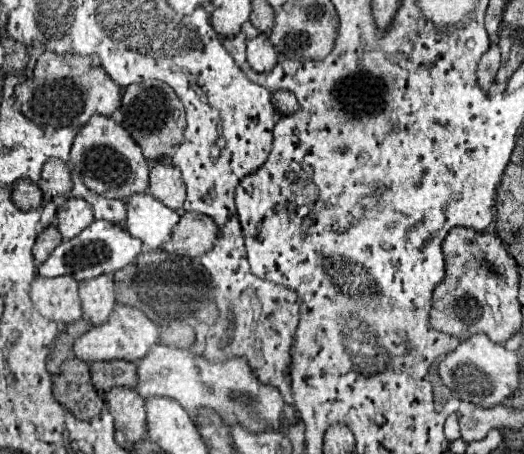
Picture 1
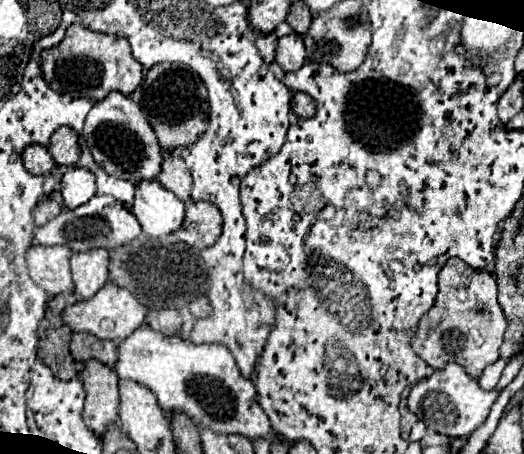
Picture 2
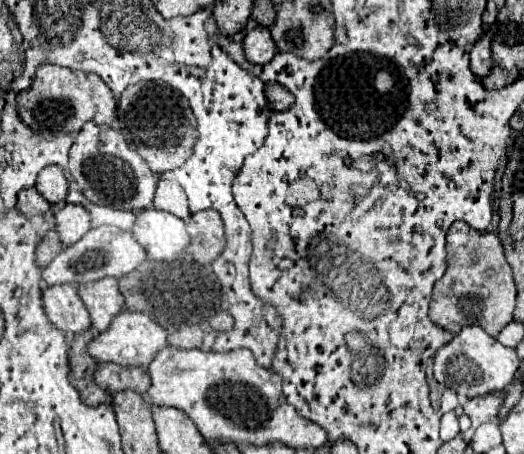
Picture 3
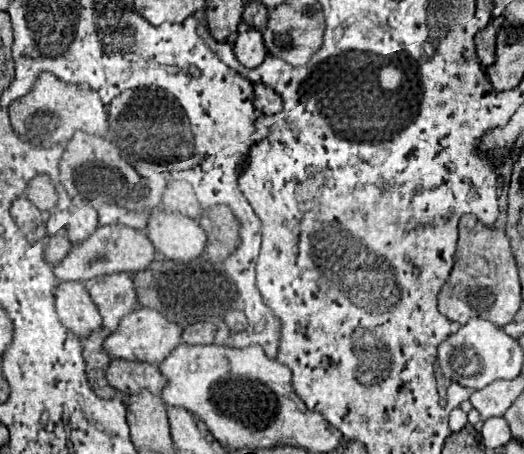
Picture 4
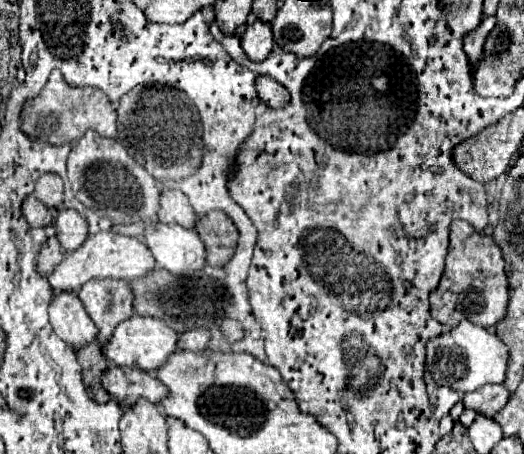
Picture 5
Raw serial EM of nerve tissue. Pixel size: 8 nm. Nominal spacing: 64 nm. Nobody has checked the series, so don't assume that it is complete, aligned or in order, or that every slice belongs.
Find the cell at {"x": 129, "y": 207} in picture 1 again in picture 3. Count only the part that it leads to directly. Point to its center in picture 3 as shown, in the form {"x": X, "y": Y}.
{"x": 165, "y": 237}

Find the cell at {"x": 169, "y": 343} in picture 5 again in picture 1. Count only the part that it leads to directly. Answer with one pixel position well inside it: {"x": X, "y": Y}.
{"x": 128, "y": 335}

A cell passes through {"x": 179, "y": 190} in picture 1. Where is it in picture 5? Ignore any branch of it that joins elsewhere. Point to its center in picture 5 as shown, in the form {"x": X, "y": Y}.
{"x": 174, "y": 208}

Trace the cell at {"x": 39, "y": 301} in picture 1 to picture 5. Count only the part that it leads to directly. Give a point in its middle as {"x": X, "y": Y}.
{"x": 70, "y": 321}

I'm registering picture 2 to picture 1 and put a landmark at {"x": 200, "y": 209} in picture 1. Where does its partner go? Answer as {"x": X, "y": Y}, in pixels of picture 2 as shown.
{"x": 204, "y": 199}

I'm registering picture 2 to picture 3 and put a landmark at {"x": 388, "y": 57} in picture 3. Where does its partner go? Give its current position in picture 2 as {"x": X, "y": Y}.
{"x": 415, "y": 81}

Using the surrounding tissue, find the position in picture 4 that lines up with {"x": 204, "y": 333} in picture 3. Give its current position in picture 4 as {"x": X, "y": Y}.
{"x": 213, "y": 328}

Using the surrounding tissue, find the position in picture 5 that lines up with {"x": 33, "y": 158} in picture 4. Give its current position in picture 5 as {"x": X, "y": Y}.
{"x": 42, "y": 153}

